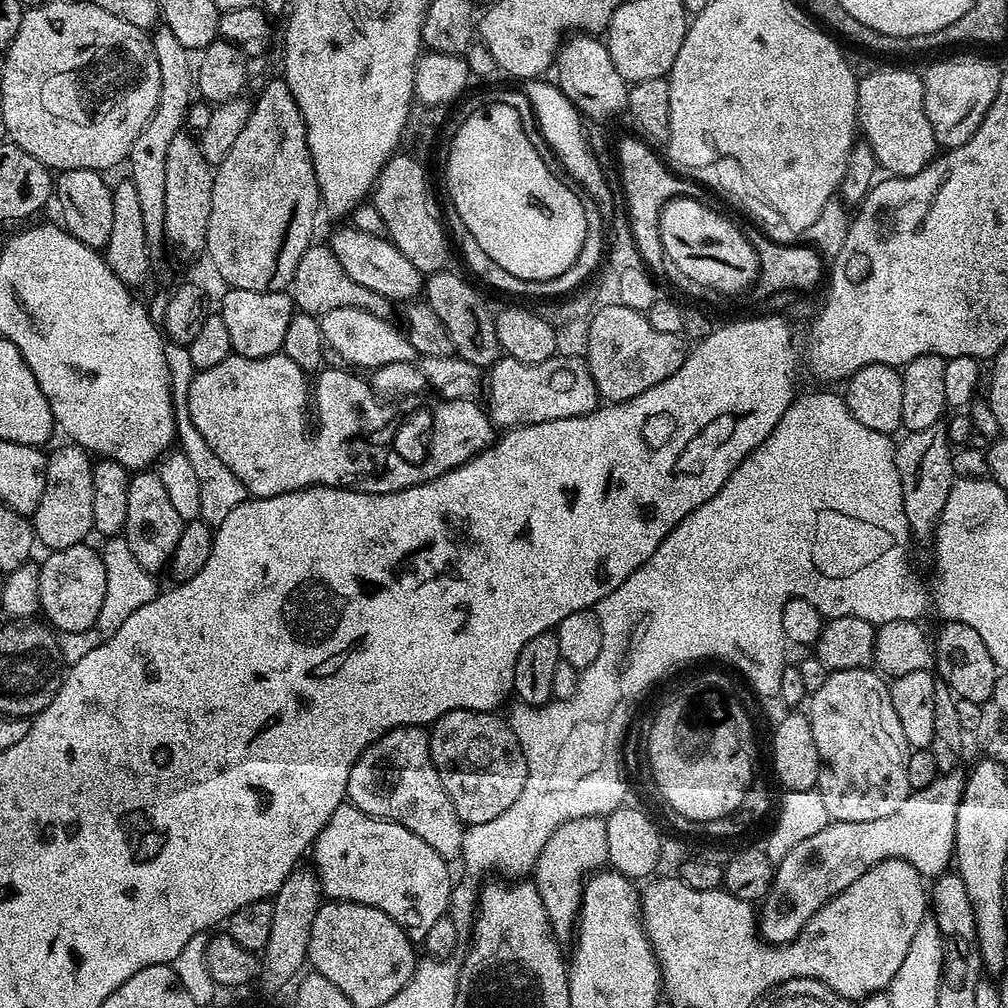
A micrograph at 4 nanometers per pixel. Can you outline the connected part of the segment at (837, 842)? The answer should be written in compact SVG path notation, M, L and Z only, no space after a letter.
M960 770L945 771L936 777L936 780L930 786L918 788L912 791L902 802L899 810L894 810L890 818L874 818L874 822L838 822L833 820L818 834L811 838L805 838L798 842L786 858L782 858L775 865L772 885L765 896L761 908L758 930L761 937L770 944L780 947L783 944L790 944L798 938L798 934L806 926L810 918L826 902L830 902L850 882L858 882L866 870L878 866L878 862L883 860L905 860L918 874L925 878L935 878L943 876L950 868L950 853L956 846L956 807L964 793L965 773Z

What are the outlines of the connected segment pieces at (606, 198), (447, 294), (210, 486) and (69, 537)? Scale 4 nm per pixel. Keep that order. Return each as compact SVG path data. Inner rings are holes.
M551 79L525 80L522 84L522 91L524 97L530 102L533 118L540 127L542 138L552 147L552 152L559 161L563 175L593 200L594 206L597 207L597 212L604 222L610 221L609 219L616 212L616 204L618 208L617 197L616 200L612 197L614 184L613 181L612 184L608 181L603 166L596 161L596 156L592 153L591 146L588 145L588 136L584 133L585 121L579 110L572 105L570 98L566 98L560 85Z
M452 270L431 273L425 279L422 296L430 310L438 314L442 326L446 326L446 334L455 355L461 356L466 362L474 362L474 366L482 370L491 368L492 363L500 359L502 353L493 313L488 313L488 308L480 301L479 294L462 277L455 276Z
M170 342L165 345L164 353L166 354L167 370L171 378L172 407L175 410L176 424L175 441L179 451L186 454L186 458L189 459L189 463L192 464L197 473L198 486L201 487L200 517L208 524L215 526L223 522L226 515L230 514L235 506L247 499L248 495L241 480L218 458L218 454L210 449L206 443L206 438L202 437L202 434L195 429L194 422L190 421L188 396L190 382L195 376L196 369L190 362L188 348L185 345Z
M64 442L61 448L56 448L53 452L49 451L47 458L46 486L42 490L42 499L38 501L38 506L30 519L37 541L41 545L44 543L45 549L57 552L66 546L83 544L89 539L88 535L93 535L94 474L92 470L94 460L87 448L71 442Z

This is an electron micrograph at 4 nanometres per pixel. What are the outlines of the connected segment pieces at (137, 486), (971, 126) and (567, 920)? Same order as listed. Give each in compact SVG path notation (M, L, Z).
M140 470L129 479L127 495L126 522L122 531L125 542L130 546L134 558L138 558L138 566L147 572L160 574L169 567L174 546L178 546L178 538L184 529L185 520L175 512L170 503L166 489L162 487L159 471Z
M952 56L949 60L936 60L928 69L923 69L926 118L930 118L930 130L934 130L934 138L941 149L962 146L962 142L966 142L966 138L978 130L998 94L1001 71L1001 65L991 64L980 56Z
M605 817L574 818L558 826L550 834L534 869L534 883L546 908L548 921L557 937L571 937L580 915L580 900L584 896L584 881L608 864Z

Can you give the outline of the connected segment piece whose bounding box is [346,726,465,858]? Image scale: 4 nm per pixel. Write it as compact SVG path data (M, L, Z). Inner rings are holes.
M423 727L395 728L373 742L350 770L346 800L367 816L377 816L379 820L389 820L398 826L406 826L410 834L418 834L418 838L422 838L422 842L426 842L426 846L430 846L430 850L434 850L440 856L456 858L460 855L465 825L460 822L439 780L439 772L431 760L429 733Z

